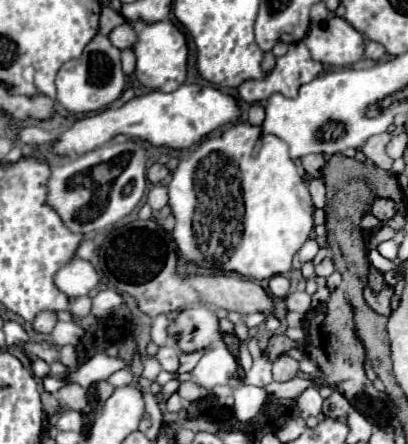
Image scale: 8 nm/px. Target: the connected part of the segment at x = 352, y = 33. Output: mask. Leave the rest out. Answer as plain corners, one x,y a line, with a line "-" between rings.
333,16
321,24
311,24
303,42
313,60
331,66
349,66
361,60
365,50
363,36
339,16

